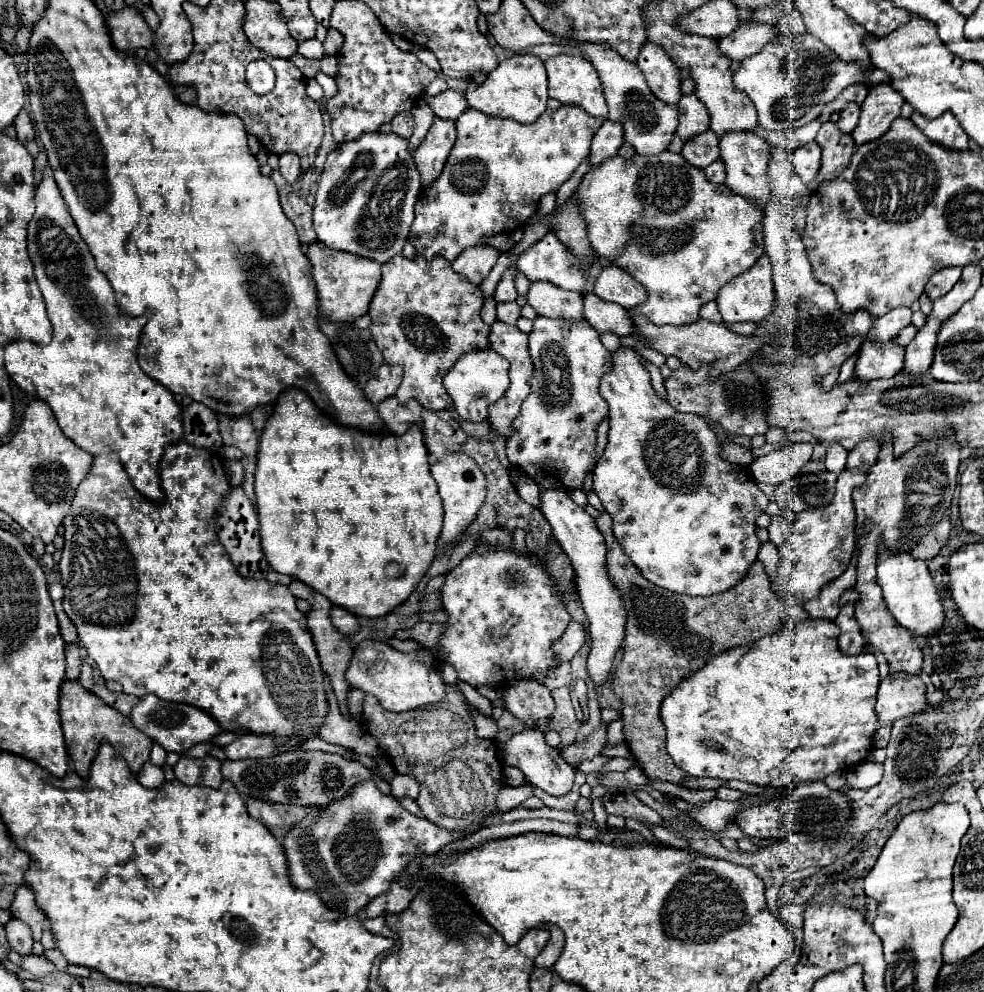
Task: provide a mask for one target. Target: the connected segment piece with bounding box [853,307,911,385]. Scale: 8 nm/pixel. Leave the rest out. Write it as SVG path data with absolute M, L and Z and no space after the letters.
M901 307L901 309L893 309L889 311L889 315L881 315L881 317L873 317L873 325L871 325L871 339L863 341L863 345L857 351L857 363L855 363L855 371L853 377L861 383L869 383L875 379L889 379L895 377L904 367L905 348L897 345L895 337L897 333L907 327L911 323L911 309L909 307Z

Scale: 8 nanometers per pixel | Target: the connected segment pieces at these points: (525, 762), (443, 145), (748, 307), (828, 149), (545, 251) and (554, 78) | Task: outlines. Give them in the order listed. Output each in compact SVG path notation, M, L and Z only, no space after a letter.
M527 727L525 731L515 733L507 743L499 745L499 751L501 751L503 765L511 765L511 767L521 769L527 783L531 783L533 787L539 787L539 789L547 791L549 795L567 795L571 791L575 769L561 757L559 749L547 745L545 735L539 729Z
M441 117L433 119L433 125L431 125L427 137L415 151L415 163L421 171L423 187L427 187L431 181L435 181L439 177L439 173L457 141L455 133L457 133L455 121L441 119Z
M763 255L751 269L747 269L745 273L737 275L733 281L729 281L717 295L717 305L719 305L719 313L723 317L725 323L735 323L735 321L761 321L765 319L771 309L773 309L773 281L771 281L771 261L767 255Z
M833 121L821 125L815 141L823 149L823 161L819 171L819 183L823 183L837 177L845 169L851 155L855 153L855 141L851 135L841 133Z
M549 231L541 241L537 241L535 245L531 245L519 257L519 269L521 269L521 273L527 275L529 281L551 281L553 285L557 285L561 289L583 293L585 285L589 281L589 271L591 271L595 259L597 259L595 253L585 255L585 257L573 257L569 253L569 247L557 237L557 233Z
M557 55L545 61L545 69L549 75L549 97L557 99L559 103L575 103L581 105L593 117L607 117L607 103L603 97L603 87L599 75L591 61L579 55Z

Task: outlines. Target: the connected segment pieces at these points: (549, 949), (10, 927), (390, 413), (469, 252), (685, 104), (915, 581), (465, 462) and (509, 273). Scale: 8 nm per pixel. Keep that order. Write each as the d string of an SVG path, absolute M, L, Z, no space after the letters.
M545 923L545 927L547 927L547 931L551 933L551 937L549 937L545 949L537 955L535 965L537 965L537 967L545 967L545 969L553 969L555 961L557 961L559 955L561 955L563 945L565 945L565 935L563 935L563 931L561 931L557 925Z
M11 917L5 925L5 931L7 931L7 939L11 943L11 949L21 953L21 955L29 955L31 953L31 945L33 945L33 937L31 937L31 931L29 927L19 921L17 917Z
M389 397L377 405L377 413L383 419L385 427L395 435L403 435L411 425L423 427L421 405L417 401L409 401L409 405L401 405L395 397Z
M489 245L487 247L473 247L473 249L465 249L465 253L461 253L461 257L457 257L451 263L451 267L455 273L469 279L473 285L481 285L481 281L493 269L497 257L499 257L497 249L493 249Z
M693 93L683 95L681 101L677 103L677 109L679 109L677 135L683 141L709 129L709 111L705 109L705 105L701 105L701 101L697 101L697 97Z
M881 545L881 553L877 553L877 583L883 591L887 609L905 629L927 637L943 625L943 605L925 561L915 559L909 553L893 553Z
M451 453L443 459L439 459L433 467L431 467L431 475L437 481L439 487L439 495L443 501L443 529L437 537L437 555L439 551L447 545L453 543L461 533L467 531L467 527L475 521L483 501L485 501L485 477L481 473L481 469L477 467L477 463L461 453Z
M511 265L503 273L503 277L501 277L501 281L499 281L497 289L495 289L495 301L515 301L517 299L513 277L515 277L515 265Z

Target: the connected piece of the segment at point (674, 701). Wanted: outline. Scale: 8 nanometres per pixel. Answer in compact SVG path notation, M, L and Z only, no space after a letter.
M805 619L801 623L789 621L779 633L761 637L751 647L747 645L747 647L727 649L725 653L719 653L717 657L709 659L707 665L703 665L689 677L681 679L679 685L661 701L661 721L667 729L667 751L673 757L673 761L687 775L693 775L693 777L739 779L739 781L755 783L761 787L795 787L801 781L819 781L819 779L825 779L829 773L847 771L857 763L865 761L873 747L873 735L877 731L877 713L873 709L877 687L879 687L877 659L871 653L859 653L855 657L841 653L841 649L837 647L837 635L839 635L839 629L829 619Z

